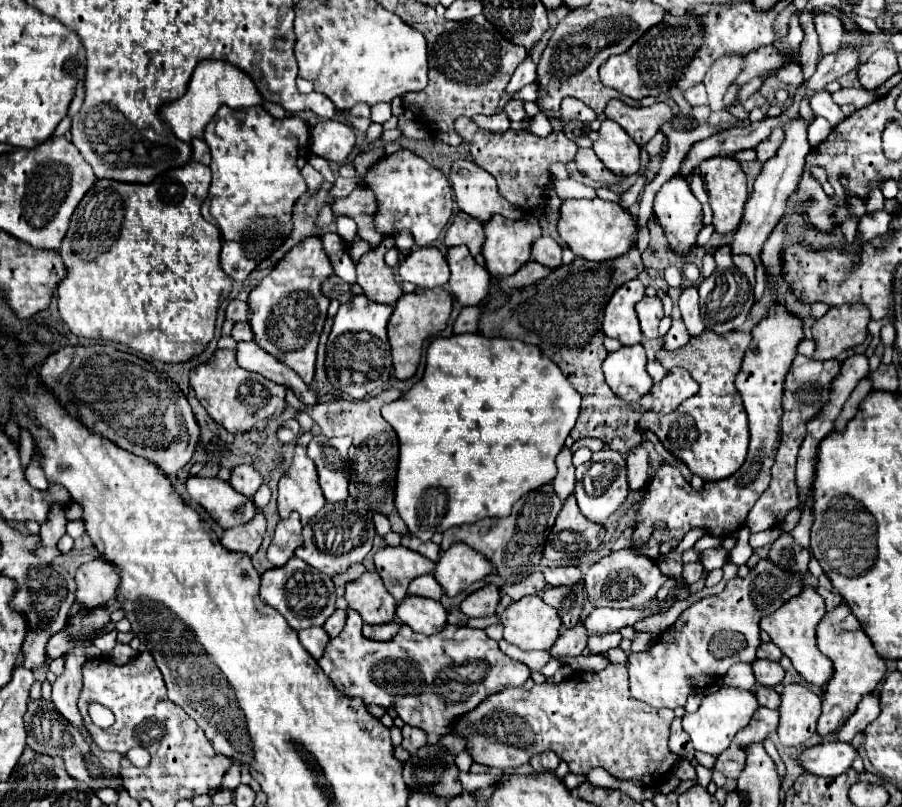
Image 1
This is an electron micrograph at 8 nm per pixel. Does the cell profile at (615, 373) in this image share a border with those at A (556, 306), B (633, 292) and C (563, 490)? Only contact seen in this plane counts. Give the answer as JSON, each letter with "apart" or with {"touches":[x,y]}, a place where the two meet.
{"A":{"touches":[613,391]},"B":{"touches":[631,345]},"C":"apart"}

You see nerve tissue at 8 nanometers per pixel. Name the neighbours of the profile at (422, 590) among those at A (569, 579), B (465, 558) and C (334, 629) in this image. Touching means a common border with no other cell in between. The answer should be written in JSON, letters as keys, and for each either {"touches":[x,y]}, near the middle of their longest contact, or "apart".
{"A":"apart","B":{"touches":[438,583]},"C":"apart"}

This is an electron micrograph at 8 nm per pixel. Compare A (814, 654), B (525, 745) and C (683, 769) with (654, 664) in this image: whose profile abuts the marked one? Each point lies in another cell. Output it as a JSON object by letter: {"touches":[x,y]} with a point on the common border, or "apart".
{"A":{"touches":[781,605]},"B":{"touches":[640,699]},"C":"apart"}

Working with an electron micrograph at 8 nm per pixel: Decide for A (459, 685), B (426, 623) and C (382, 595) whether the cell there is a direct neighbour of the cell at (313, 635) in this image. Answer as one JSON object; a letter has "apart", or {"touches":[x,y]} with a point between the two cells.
{"A":{"touches":[325,650]},"B":"apart","C":"apart"}

